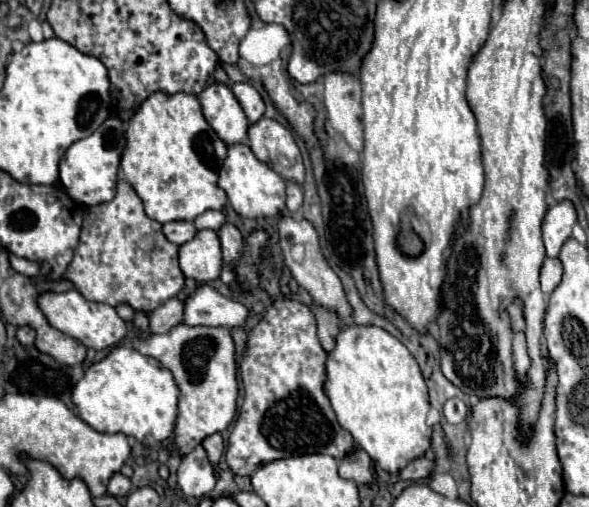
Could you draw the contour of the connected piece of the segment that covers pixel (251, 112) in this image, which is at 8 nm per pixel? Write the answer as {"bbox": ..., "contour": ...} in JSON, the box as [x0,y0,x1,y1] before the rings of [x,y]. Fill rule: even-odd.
{"bbox":[232,82,264,124],"contour":[[[240,82],[240,84],[232,86],[232,92],[234,92],[236,100],[240,102],[250,124],[256,124],[264,116],[264,102],[262,102],[258,90],[246,82]]]}

